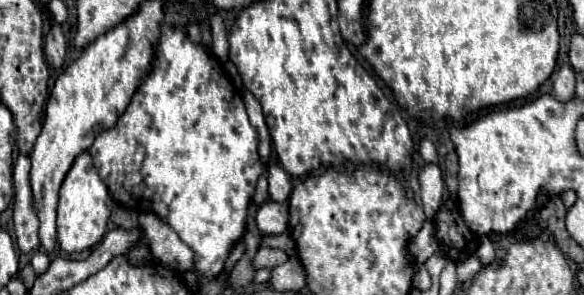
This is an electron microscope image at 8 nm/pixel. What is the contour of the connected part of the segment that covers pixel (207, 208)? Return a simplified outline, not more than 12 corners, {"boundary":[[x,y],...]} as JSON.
{"boundary":[[185,31],[89,153],[213,279],[267,175],[243,99]]}

